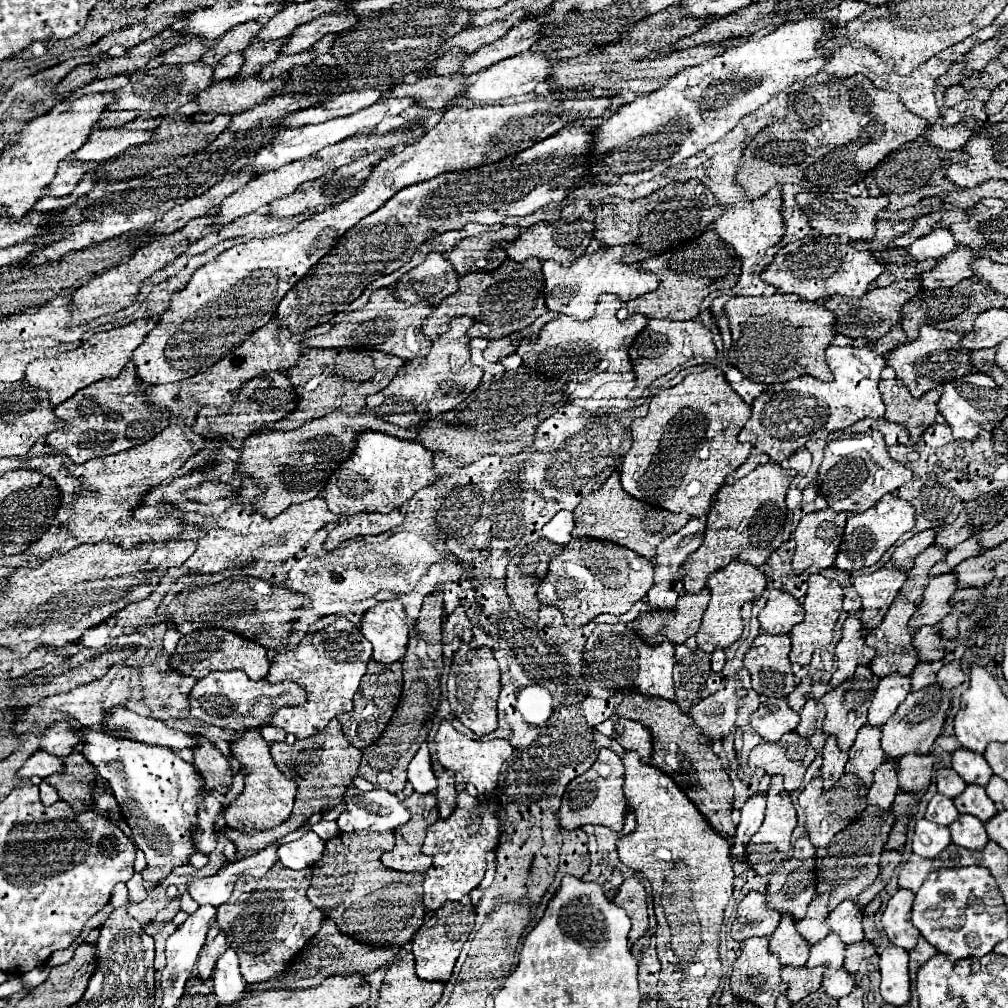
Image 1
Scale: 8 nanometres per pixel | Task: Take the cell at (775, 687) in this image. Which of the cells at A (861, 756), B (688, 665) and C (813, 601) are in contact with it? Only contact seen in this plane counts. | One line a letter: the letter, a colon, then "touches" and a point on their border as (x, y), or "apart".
A: apart
B: apart
C: touches (790, 649)

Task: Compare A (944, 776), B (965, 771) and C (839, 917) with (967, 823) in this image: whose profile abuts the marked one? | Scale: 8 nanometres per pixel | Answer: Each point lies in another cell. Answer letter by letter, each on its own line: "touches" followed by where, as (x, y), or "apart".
A: apart
B: apart
C: apart

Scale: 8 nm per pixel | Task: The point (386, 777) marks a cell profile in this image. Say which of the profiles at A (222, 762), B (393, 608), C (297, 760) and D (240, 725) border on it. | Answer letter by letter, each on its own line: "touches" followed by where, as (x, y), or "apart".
A: apart
B: touches (407, 642)
C: touches (359, 763)
D: apart

